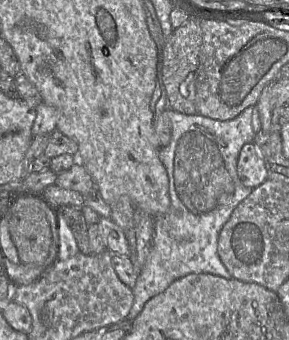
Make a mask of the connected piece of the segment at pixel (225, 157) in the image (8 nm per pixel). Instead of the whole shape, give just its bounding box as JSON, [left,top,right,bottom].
[125,106,261,321]

